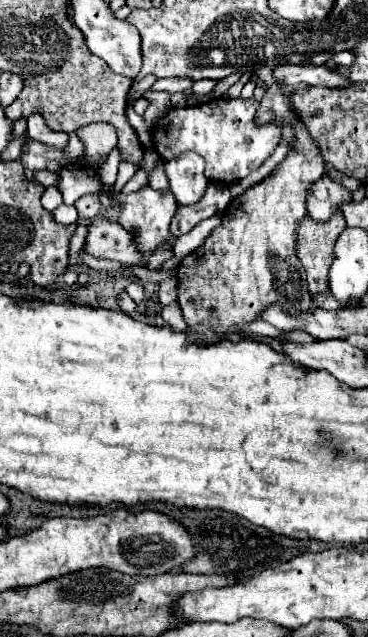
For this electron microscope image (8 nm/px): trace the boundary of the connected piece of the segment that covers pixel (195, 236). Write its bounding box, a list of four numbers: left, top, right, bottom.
[172,216,222,260]

